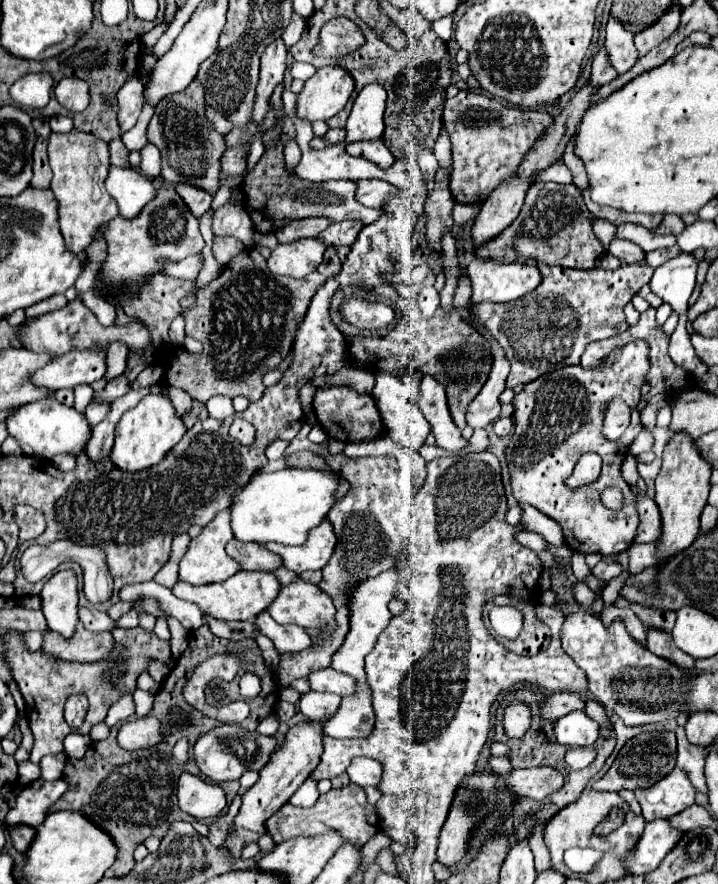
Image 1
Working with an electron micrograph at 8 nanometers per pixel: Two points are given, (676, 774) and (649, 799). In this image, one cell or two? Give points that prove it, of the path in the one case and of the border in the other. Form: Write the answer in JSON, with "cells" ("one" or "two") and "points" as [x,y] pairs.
{"cells":"one","points":[[662,785]]}

